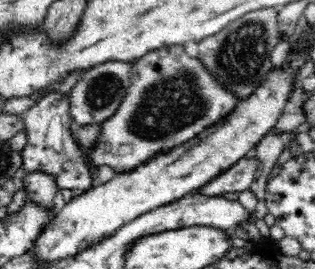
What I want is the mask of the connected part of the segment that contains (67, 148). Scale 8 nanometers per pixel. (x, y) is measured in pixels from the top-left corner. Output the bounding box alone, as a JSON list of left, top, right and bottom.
[22,90,93,192]

